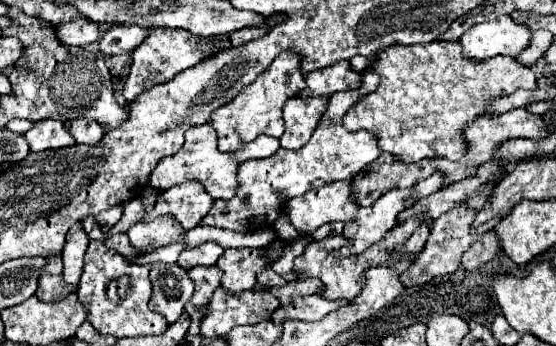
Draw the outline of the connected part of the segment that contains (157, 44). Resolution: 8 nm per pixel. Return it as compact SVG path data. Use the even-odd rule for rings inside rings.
M149 30L147 38L141 42L141 46L133 52L133 64L131 64L131 72L127 76L127 82L123 86L123 96L127 100L127 104L135 102L137 96L157 84L169 82L173 80L181 70L193 68L199 62L203 62L205 58L215 56L223 46L219 40L213 42L213 46L203 52L201 50L201 36L193 36L187 30Z

